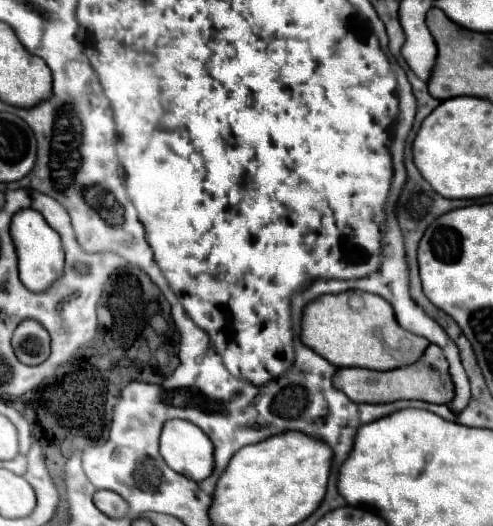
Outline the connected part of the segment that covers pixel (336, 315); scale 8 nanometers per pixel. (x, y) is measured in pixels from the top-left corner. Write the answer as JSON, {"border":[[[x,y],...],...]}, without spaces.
{"border":[[[341,292],[313,300],[303,310],[301,340],[313,346],[317,354],[335,364],[337,368],[369,368],[369,370],[395,370],[409,366],[421,358],[429,340],[411,334],[395,320],[393,306],[381,296],[369,292]]]}

